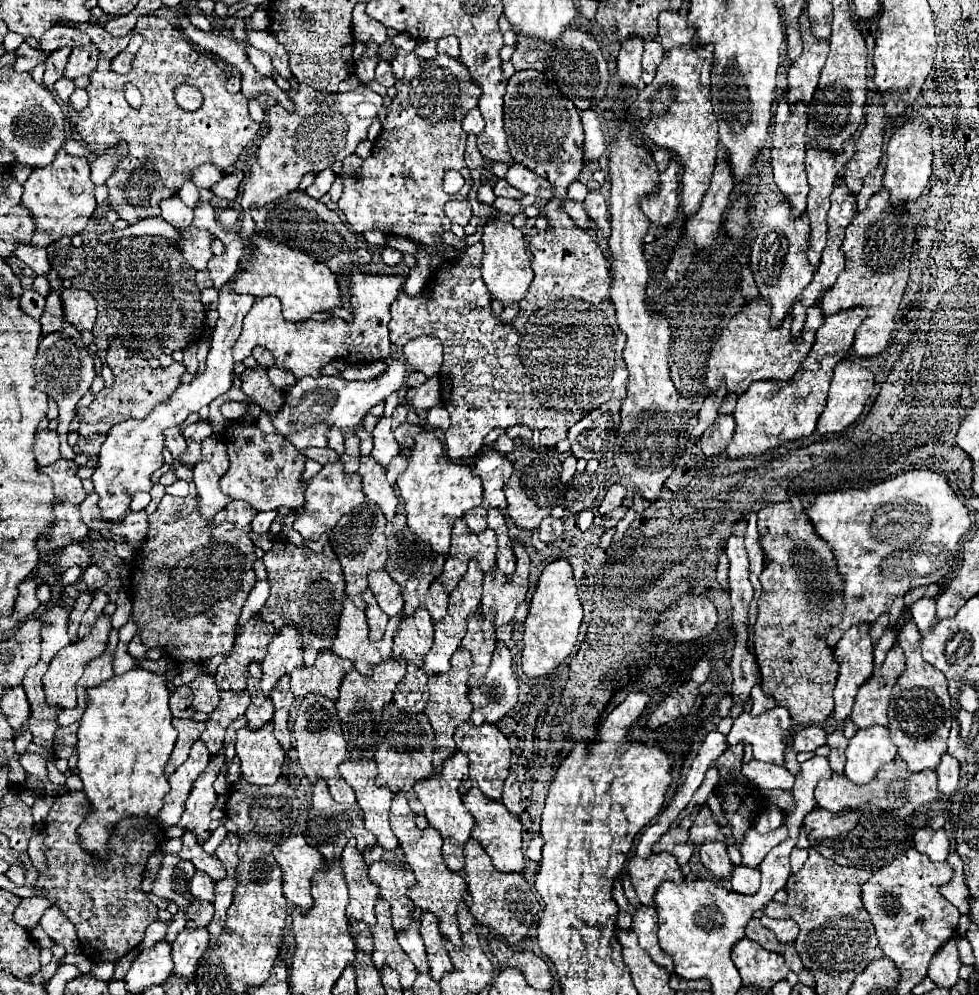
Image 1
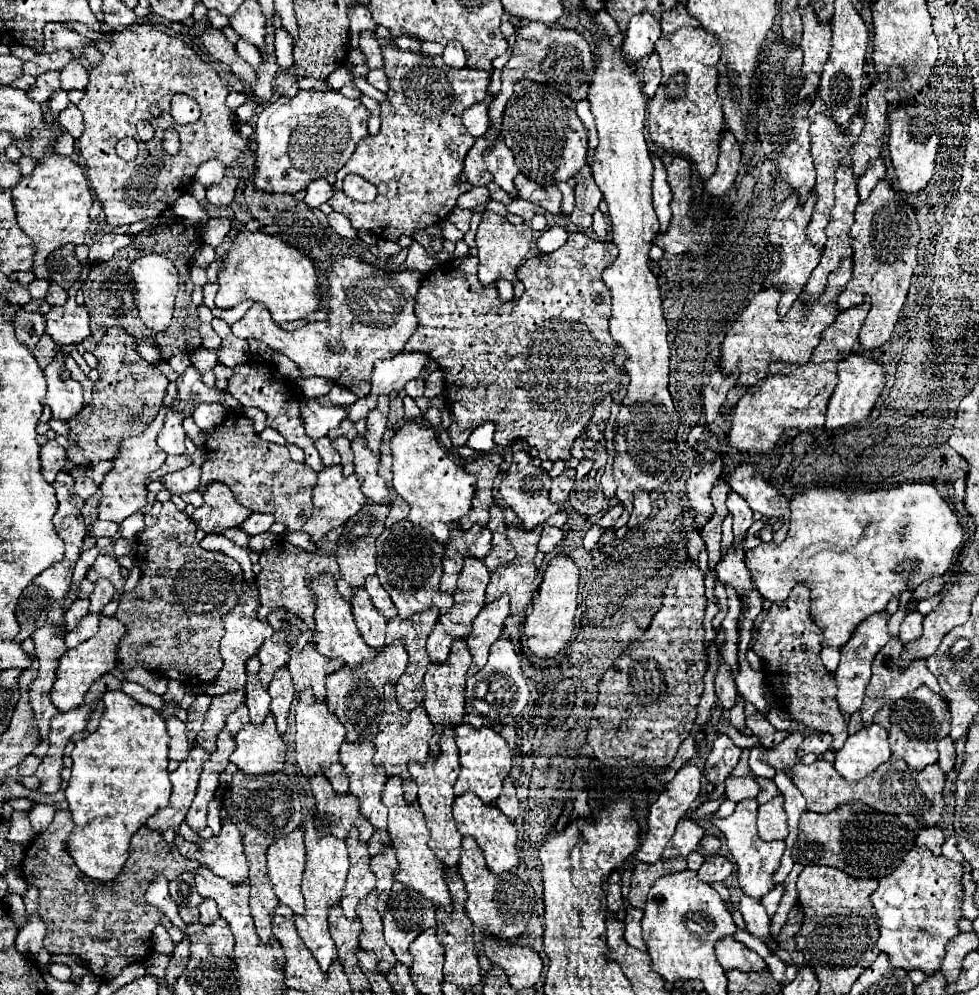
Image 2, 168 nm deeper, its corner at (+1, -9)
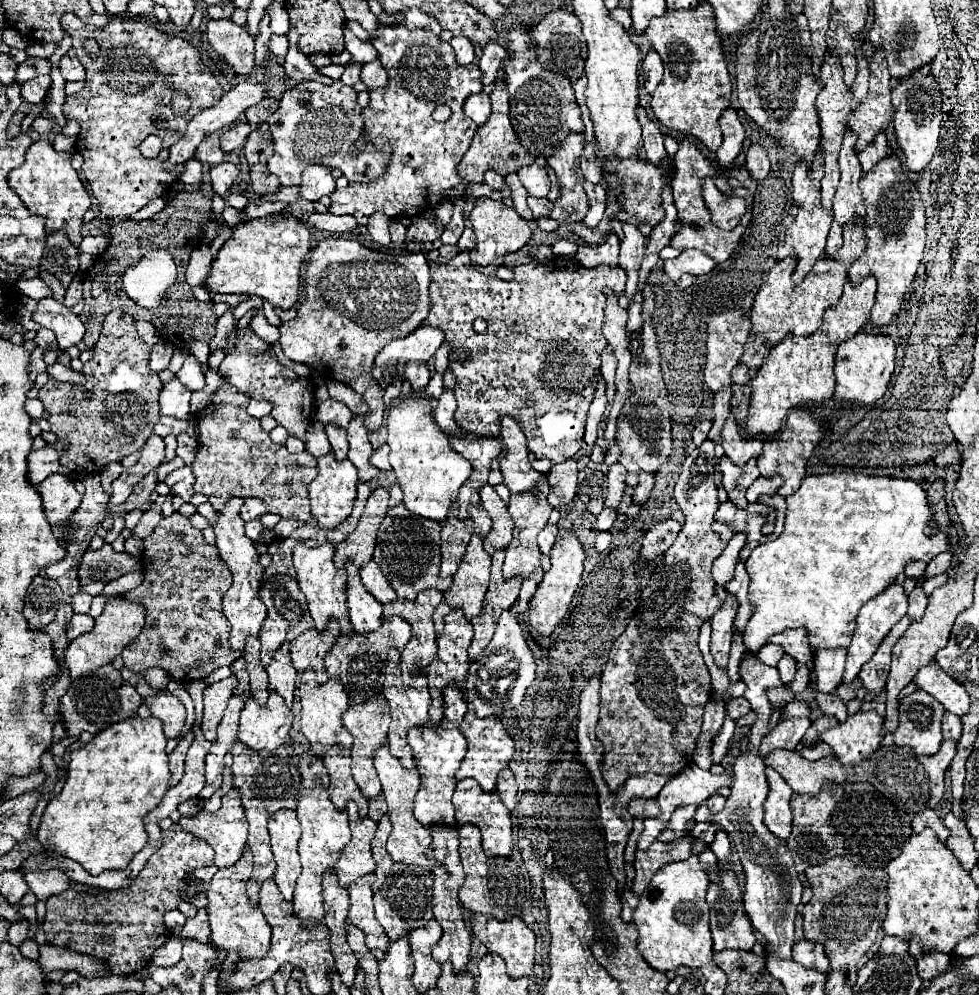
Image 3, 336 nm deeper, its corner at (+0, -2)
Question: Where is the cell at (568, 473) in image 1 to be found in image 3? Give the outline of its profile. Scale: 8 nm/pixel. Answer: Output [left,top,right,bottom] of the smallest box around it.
[547,459,577,509]

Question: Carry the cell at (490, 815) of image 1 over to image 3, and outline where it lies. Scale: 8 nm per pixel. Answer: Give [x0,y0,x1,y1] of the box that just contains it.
[453,779,513,857]

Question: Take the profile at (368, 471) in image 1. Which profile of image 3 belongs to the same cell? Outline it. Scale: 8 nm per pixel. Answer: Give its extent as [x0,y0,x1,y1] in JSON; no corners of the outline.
[347,415,381,483]

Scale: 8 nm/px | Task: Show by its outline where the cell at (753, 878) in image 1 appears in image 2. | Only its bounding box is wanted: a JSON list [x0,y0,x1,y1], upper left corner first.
[740,894,794,966]

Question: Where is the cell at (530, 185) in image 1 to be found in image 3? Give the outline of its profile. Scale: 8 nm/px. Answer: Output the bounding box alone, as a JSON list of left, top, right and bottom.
[517,165,551,197]

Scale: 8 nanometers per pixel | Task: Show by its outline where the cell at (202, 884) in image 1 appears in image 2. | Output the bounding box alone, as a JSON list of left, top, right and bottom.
[198,900,218,926]

